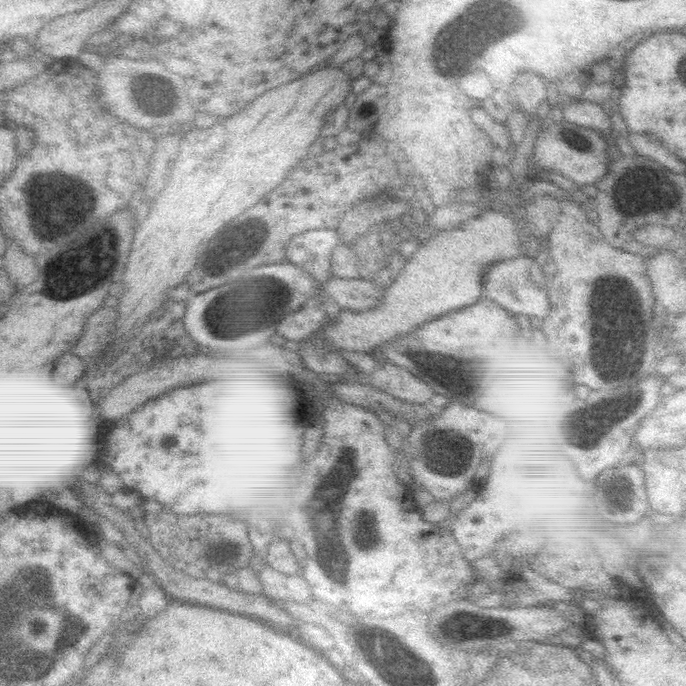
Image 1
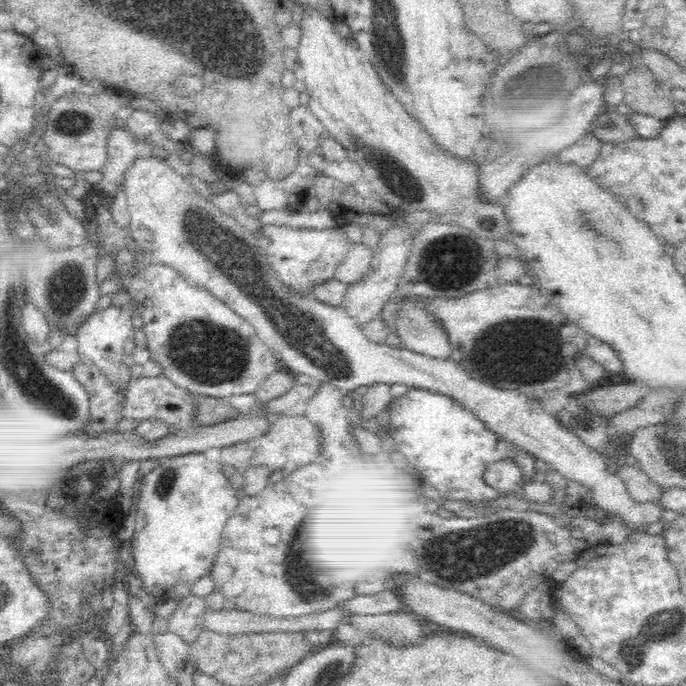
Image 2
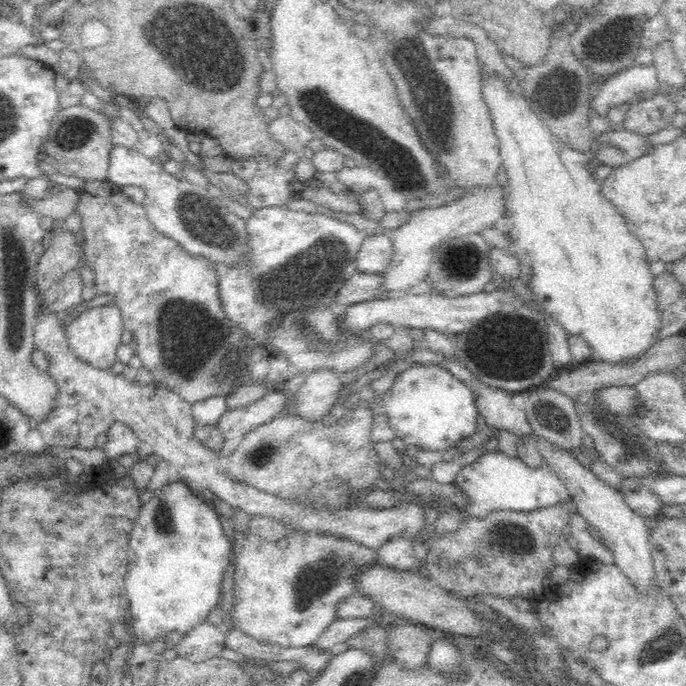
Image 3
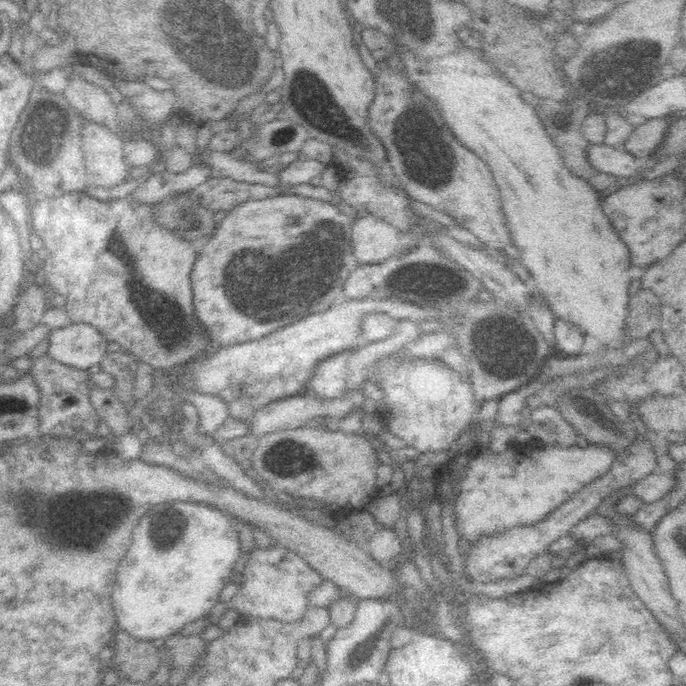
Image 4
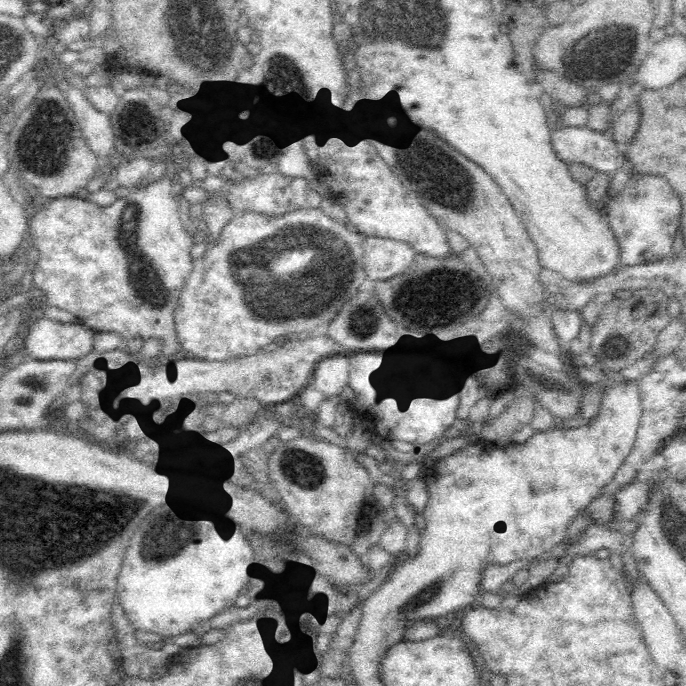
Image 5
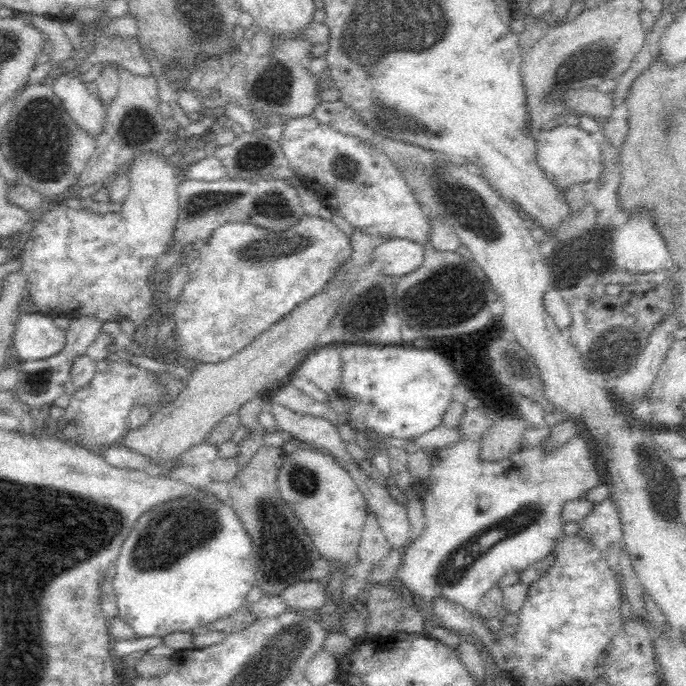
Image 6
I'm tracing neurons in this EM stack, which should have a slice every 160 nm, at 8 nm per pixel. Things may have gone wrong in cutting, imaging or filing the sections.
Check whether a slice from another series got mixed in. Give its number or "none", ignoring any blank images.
none

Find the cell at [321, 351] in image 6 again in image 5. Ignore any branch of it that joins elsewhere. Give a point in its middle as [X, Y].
[331, 377]

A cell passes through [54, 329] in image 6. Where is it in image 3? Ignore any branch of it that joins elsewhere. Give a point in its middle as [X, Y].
[98, 335]

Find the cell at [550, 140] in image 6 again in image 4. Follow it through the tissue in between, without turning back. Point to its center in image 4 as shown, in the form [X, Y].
[620, 162]

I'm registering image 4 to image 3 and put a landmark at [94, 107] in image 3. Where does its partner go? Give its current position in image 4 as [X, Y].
[76, 97]

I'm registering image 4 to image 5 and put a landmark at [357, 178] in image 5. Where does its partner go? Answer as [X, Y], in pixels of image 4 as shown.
[354, 171]

